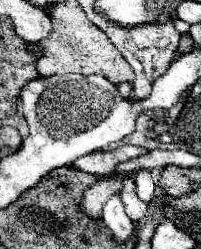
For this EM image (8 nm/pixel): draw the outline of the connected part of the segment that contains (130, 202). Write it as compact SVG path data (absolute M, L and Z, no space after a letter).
M127 180L127 182L123 184L121 200L123 200L123 206L125 206L127 216L129 216L133 222L140 223L145 218L145 214L147 214L147 204L137 198L133 180Z

